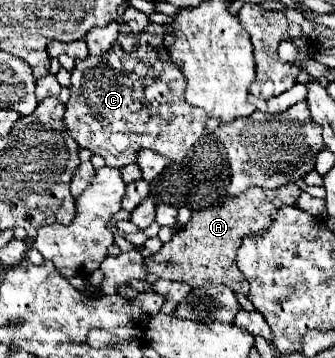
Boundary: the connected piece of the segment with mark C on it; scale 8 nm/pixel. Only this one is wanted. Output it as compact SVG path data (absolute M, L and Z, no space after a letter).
M151 24L143 34L133 34L127 26L123 26L109 52L101 54L101 58L87 56L85 60L75 62L71 72L71 98L67 102L63 122L81 148L101 156L109 166L123 168L137 162L137 154L145 148L151 148L171 160L183 160L191 146L205 134L207 114L185 102L185 76L177 66L173 66L173 60L165 50L165 29L165 24Z

